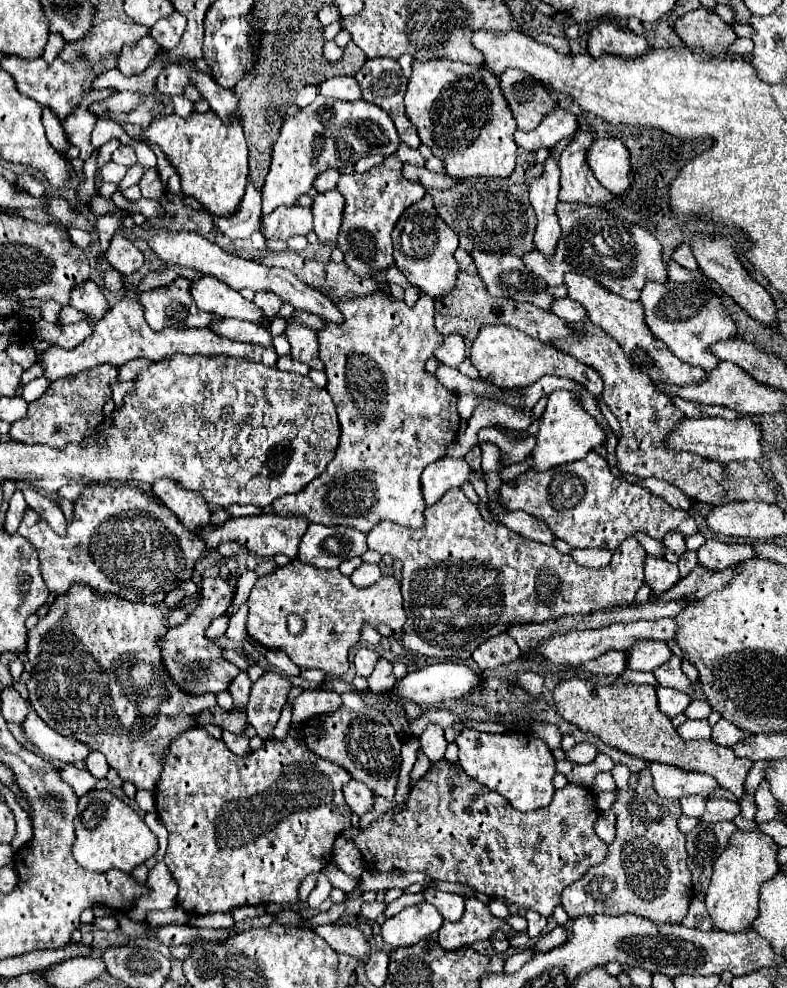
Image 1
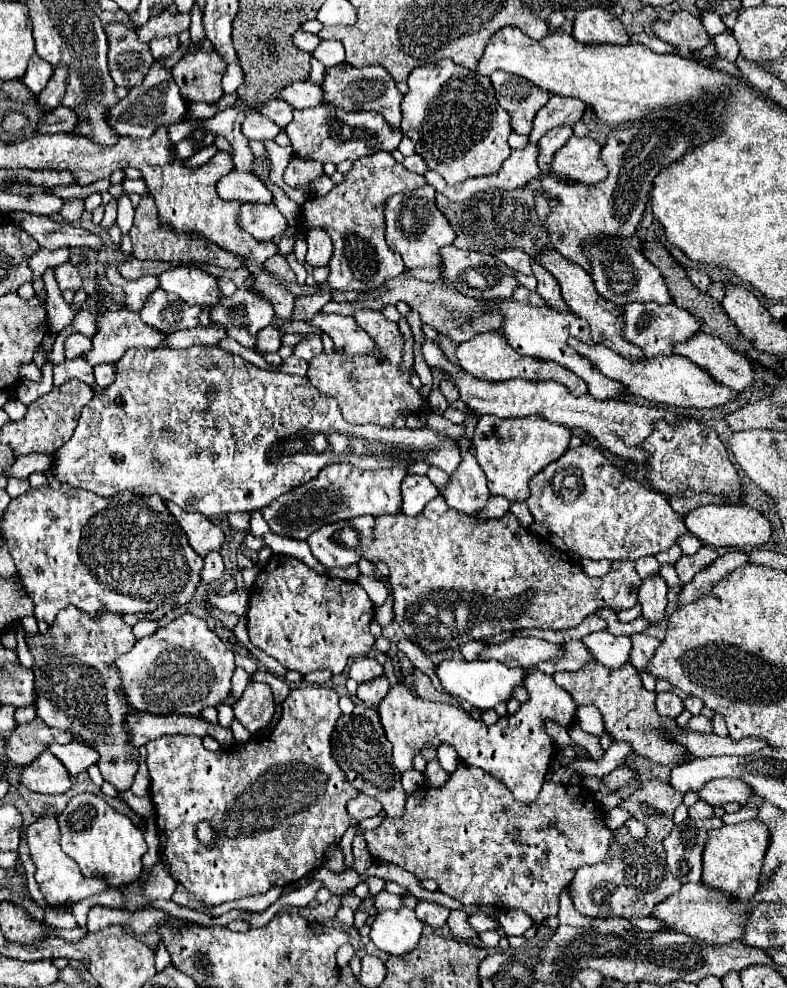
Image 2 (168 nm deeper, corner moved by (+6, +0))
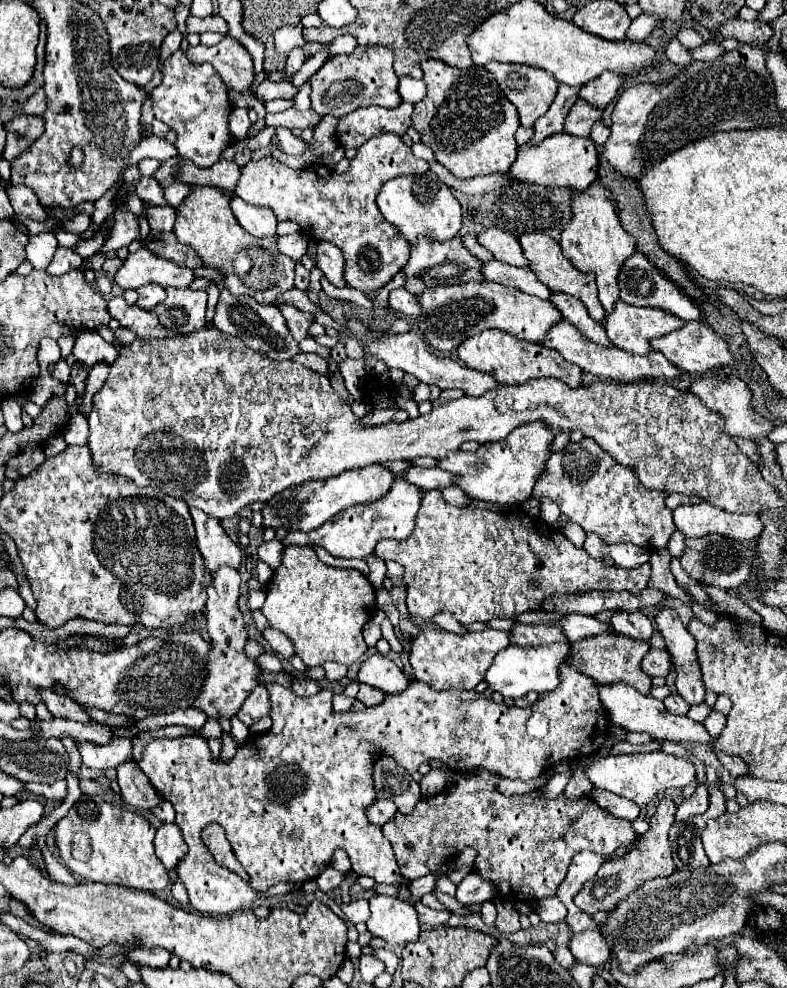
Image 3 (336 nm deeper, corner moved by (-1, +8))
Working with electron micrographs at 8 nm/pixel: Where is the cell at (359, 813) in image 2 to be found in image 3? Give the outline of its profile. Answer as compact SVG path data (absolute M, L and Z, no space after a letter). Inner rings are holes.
M375 800L369 808L367 808L367 818L369 818L369 822L373 822L373 824L377 824L377 826L383 826L393 814L397 812L397 808L393 806L393 802L389 802L389 800Z

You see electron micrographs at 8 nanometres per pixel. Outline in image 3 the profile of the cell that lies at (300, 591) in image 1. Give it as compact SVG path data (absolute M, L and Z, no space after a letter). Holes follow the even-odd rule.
M287 546L283 552L283 560L277 570L273 570L271 586L267 586L267 600L261 608L269 626L283 632L295 648L295 654L305 662L305 666L321 666L327 660L339 662L343 666L351 666L361 660L367 652L367 644L363 640L363 626L375 616L375 588L359 570L343 570L325 566L317 560L315 552L309 546Z

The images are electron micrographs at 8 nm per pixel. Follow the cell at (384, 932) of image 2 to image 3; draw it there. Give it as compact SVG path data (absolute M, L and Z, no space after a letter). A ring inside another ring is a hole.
M373 896L369 900L371 918L367 928L373 936L383 938L387 944L405 946L415 942L421 932L417 910L413 904L393 896Z

